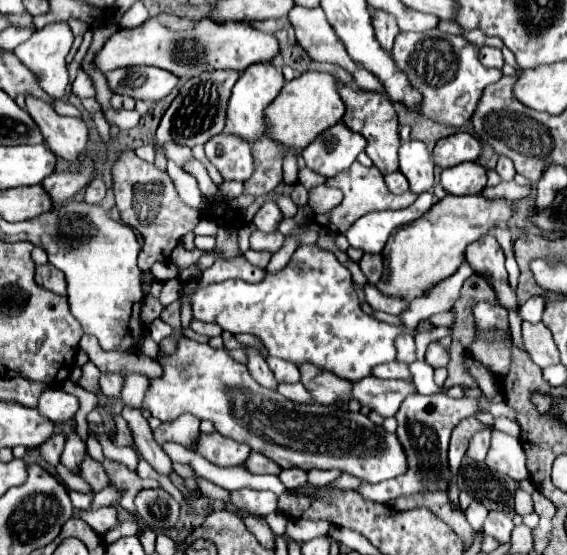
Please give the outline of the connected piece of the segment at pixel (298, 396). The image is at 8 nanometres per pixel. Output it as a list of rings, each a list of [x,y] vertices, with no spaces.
[[[301,382],[295,384],[277,384],[277,392],[283,394],[289,400],[297,400],[297,402],[313,402],[313,398],[309,396],[309,392],[305,392],[305,386]]]

